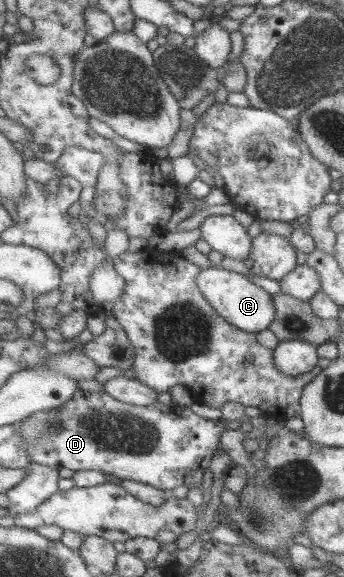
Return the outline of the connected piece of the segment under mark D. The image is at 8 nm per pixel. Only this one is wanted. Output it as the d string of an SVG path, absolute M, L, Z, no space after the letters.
M78 390L63 405L42 410L24 418L16 424L25 442L29 443L29 456L34 463L54 469L102 470L121 480L136 480L161 490L176 489L180 485L202 491L204 473L220 451L222 434L228 429L224 420L206 419L198 415L191 406L181 406L174 401L162 404L156 400L150 405L126 403L108 392Z

